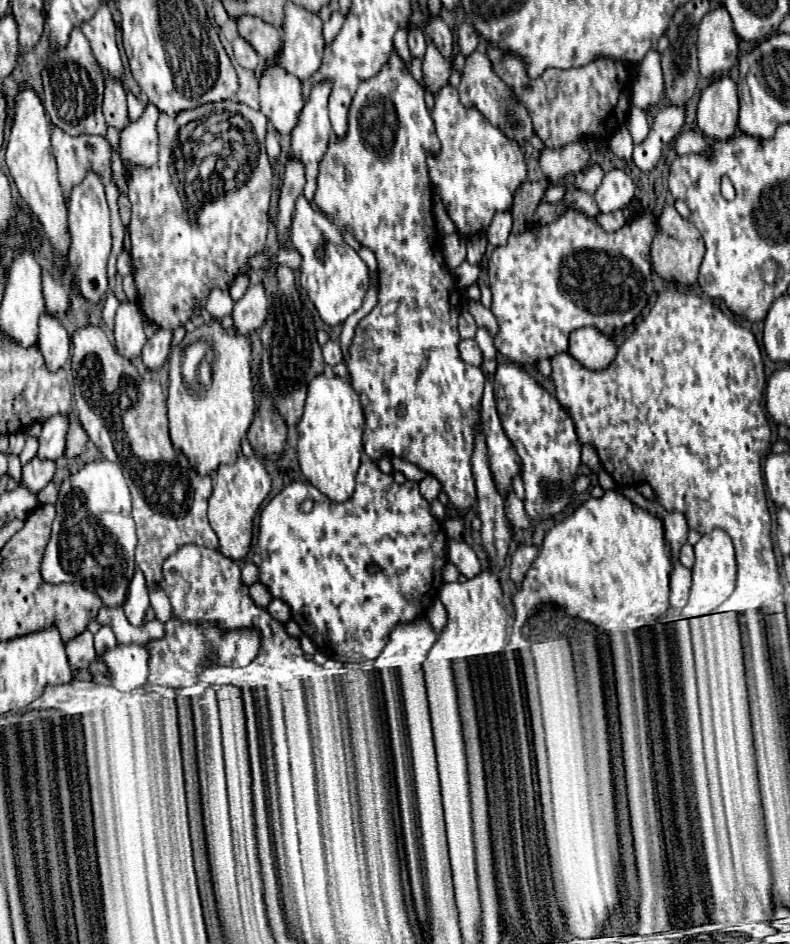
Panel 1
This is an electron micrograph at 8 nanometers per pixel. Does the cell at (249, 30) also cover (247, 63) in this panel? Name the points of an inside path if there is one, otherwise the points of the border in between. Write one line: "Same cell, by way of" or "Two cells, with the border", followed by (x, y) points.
Two cells, with the border (236, 36), (246, 40), (258, 53), (262, 61)

